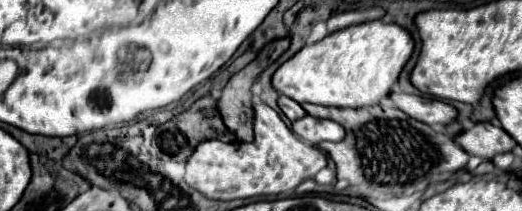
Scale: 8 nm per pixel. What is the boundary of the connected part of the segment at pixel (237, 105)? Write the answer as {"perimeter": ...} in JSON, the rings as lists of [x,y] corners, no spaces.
{"perimeter":[[[277,39],[265,45],[255,61],[251,61],[245,69],[235,73],[229,83],[223,89],[223,95],[219,99],[219,113],[223,117],[223,123],[237,135],[239,141],[251,143],[253,141],[253,103],[251,103],[251,85],[255,83],[257,75],[267,69],[285,49],[289,47],[289,41]]]}

